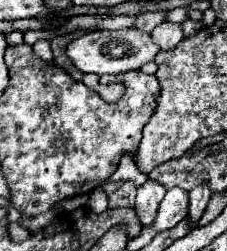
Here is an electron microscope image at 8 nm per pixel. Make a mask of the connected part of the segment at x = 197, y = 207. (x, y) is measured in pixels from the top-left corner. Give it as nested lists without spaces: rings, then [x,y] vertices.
[[[201,184],[189,192],[188,219],[192,227],[196,227],[211,198],[211,191],[205,184]]]

